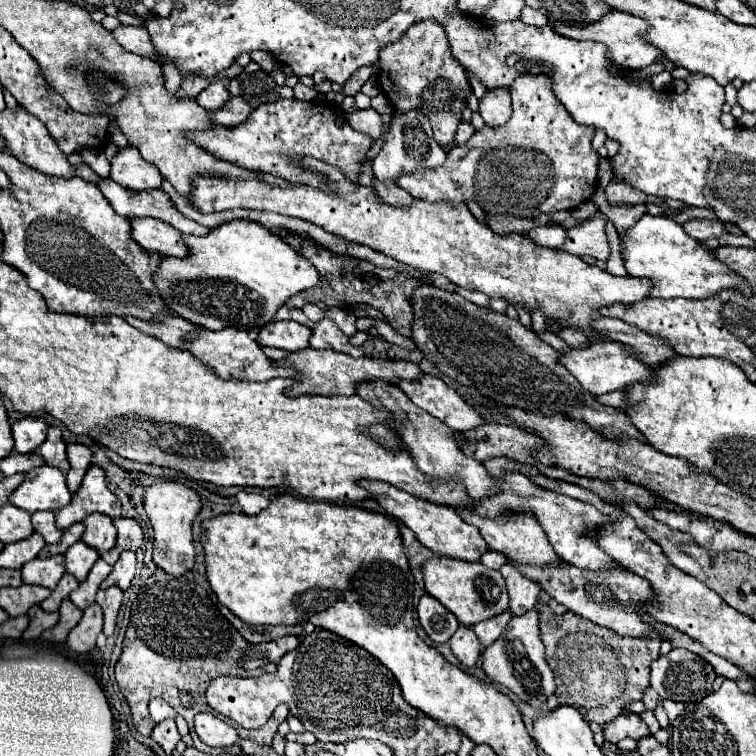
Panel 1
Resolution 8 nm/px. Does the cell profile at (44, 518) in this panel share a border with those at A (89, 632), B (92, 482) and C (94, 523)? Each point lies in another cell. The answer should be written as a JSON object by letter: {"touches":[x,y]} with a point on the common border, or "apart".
{"A":"apart","B":{"touches":[55,524]},"C":"apart"}

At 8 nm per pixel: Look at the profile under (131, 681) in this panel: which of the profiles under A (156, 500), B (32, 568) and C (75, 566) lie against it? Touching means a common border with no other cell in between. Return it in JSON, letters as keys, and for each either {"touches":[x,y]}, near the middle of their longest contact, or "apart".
{"A":{"touches":[173,575]},"B":"apart","C":"apart"}

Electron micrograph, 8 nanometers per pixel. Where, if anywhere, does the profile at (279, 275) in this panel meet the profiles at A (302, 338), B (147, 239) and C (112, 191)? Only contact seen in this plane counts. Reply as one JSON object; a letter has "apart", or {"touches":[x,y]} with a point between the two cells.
{"A":{"touches":[262,326]},"B":{"touches":[178,256]},"C":{"touches":[195,234]}}

